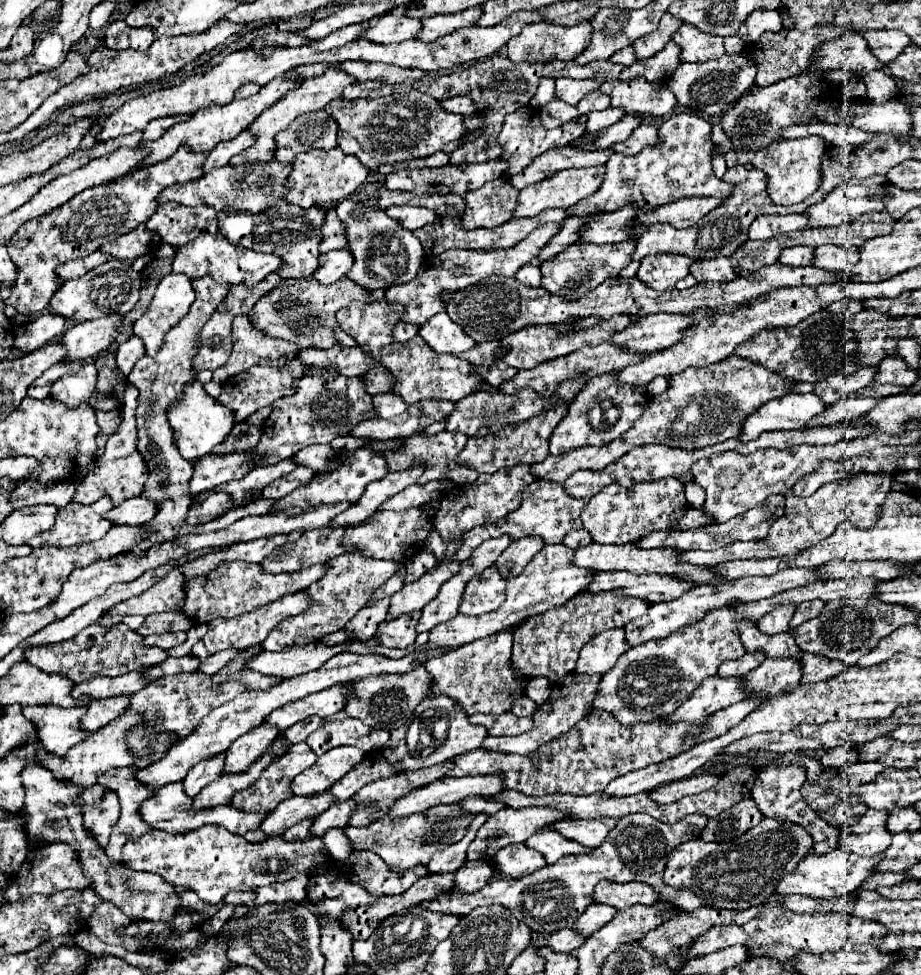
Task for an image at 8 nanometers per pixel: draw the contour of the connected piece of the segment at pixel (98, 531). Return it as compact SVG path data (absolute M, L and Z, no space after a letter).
M103 497L97 503L81 505L81 503L69 503L67 507L61 507L55 515L55 525L49 531L43 531L27 541L31 547L73 547L83 545L95 539L101 539L109 529L111 523L103 519L103 513L107 513L113 507L111 499Z

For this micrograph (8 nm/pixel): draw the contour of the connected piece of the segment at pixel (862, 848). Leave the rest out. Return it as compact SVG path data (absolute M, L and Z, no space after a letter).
M867 809L867 813L851 827L843 829L841 849L857 855L879 855L891 845L891 833L887 831L887 811Z

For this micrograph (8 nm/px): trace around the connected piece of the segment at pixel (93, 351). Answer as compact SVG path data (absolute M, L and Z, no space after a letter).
M109 315L101 317L97 321L85 321L75 327L71 327L67 333L63 333L61 341L67 347L67 355L63 363L71 361L83 361L89 357L95 357L99 351L107 349L115 337L121 323L121 315Z

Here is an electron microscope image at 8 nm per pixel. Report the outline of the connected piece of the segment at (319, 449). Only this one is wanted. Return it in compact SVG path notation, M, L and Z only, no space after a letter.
M315 445L315 447L307 447L299 453L295 453L293 461L297 465L307 465L311 467L315 473L323 473L327 469L327 459L329 455L333 457L335 451L329 447L329 445Z

